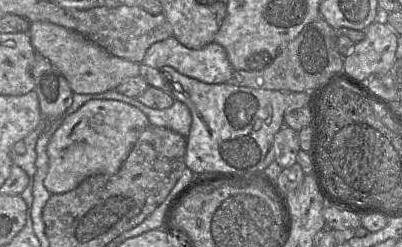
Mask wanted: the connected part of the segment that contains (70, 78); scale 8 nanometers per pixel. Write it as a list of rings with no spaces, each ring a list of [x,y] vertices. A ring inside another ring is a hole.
[[[35,22],[30,24],[28,34],[36,53],[52,63],[76,94],[101,94],[115,90],[124,81],[139,75],[138,63],[113,56],[81,34],[64,27]]]

